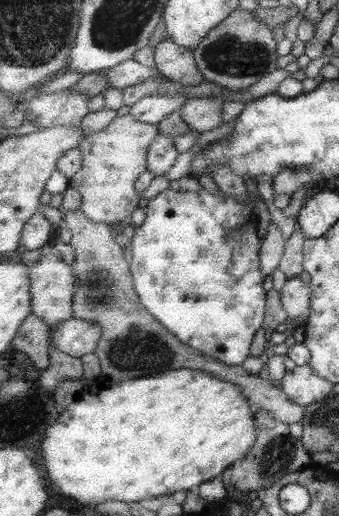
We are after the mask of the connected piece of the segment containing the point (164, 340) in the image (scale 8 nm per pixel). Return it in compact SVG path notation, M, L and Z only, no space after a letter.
M83 210L62 213L73 235L72 244L78 251L77 262L72 264L77 277L75 316L102 325L102 336L96 354L101 360L103 374L112 376L114 382L122 382L180 368L204 370L216 374L216 378L242 386L244 394L248 395L257 410L269 410L278 420L297 430L302 428L302 422L305 422L306 418L306 406L292 402L281 385L270 378L262 379L260 375L251 375L243 365L229 365L189 346L152 314L136 290L135 274L128 250L116 242L117 236L110 225L94 222Z

